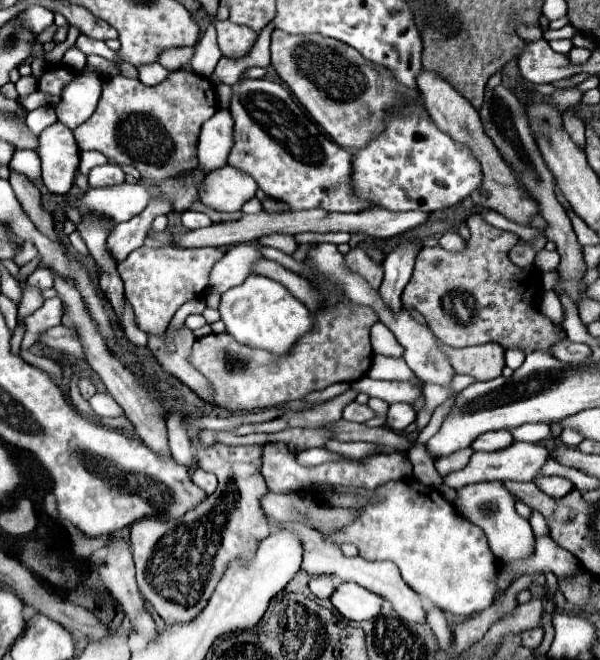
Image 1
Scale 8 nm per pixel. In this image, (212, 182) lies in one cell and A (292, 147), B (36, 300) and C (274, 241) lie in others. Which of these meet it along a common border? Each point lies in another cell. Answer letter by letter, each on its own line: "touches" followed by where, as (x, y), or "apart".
A: touches (244, 172)
B: apart
C: apart

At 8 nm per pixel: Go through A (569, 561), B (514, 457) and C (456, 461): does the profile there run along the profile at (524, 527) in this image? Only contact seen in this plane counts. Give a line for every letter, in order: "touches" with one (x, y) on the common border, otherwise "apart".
A: touches (526, 556)
B: touches (478, 482)
C: apart

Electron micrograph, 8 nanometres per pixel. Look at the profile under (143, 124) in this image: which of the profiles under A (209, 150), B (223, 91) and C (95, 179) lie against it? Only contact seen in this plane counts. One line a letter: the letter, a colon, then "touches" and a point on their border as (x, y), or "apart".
A: touches (198, 137)
B: touches (216, 97)
C: touches (115, 163)

